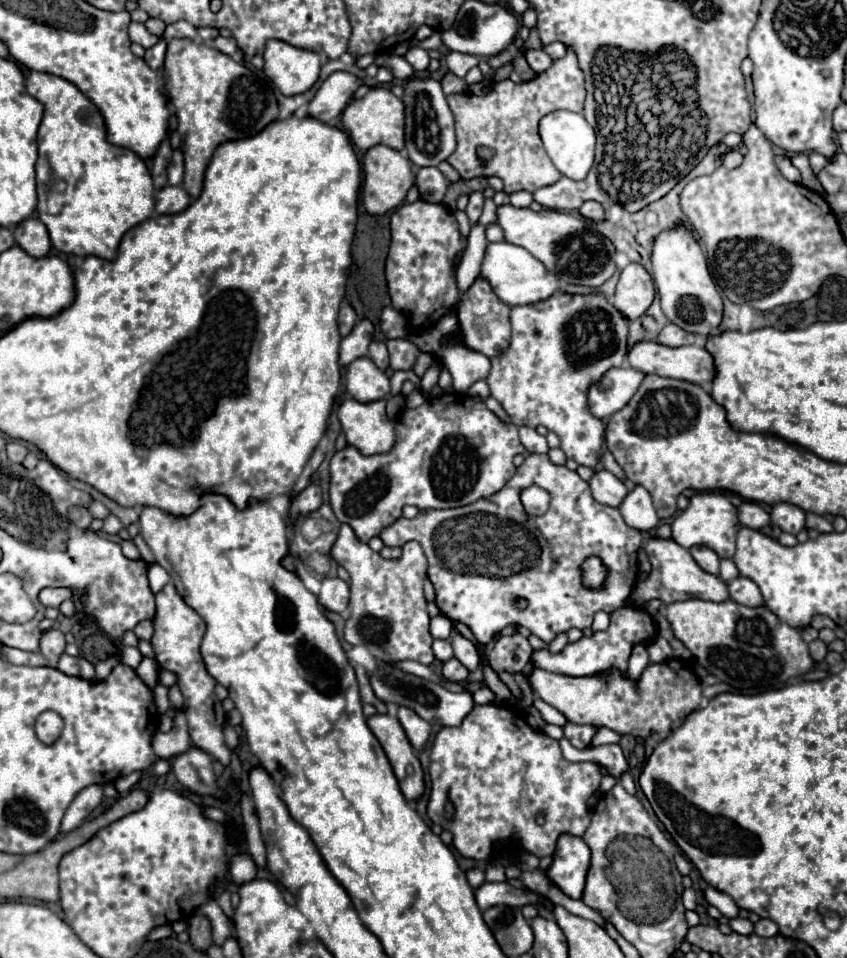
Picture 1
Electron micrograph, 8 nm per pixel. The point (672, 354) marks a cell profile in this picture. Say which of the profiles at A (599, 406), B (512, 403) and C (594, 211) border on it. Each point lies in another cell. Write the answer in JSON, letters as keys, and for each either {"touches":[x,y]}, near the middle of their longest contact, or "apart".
{"A":{"touches":[635,369]},"B":{"touches":[626,355]},"C":"apart"}

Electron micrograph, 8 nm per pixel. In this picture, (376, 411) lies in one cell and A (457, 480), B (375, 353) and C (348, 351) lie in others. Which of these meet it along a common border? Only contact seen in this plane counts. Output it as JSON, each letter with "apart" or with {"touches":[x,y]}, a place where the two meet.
{"A":{"touches":[373,453]},"B":"apart","C":"apart"}

